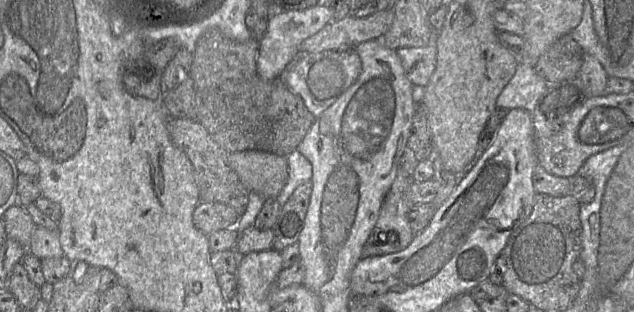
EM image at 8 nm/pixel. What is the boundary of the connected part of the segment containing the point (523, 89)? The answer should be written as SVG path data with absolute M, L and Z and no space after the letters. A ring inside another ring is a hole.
M519 61L514 75L496 99L496 108L505 110L521 108L532 113L538 101L548 90L543 80L535 72L534 65Z

